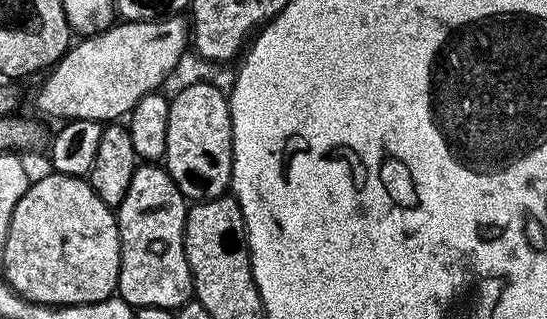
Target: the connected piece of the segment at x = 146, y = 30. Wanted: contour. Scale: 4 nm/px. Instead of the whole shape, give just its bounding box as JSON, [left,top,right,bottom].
[36,20,186,123]

